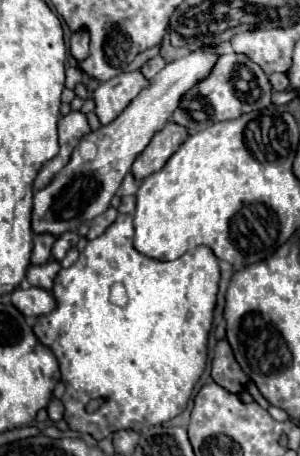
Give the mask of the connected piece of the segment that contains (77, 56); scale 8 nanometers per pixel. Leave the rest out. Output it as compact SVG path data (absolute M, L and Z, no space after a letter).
M84 30L72 34L72 38L70 38L70 54L72 54L72 58L76 62L82 62L88 56L88 42L90 42L90 38L88 38L88 34Z

